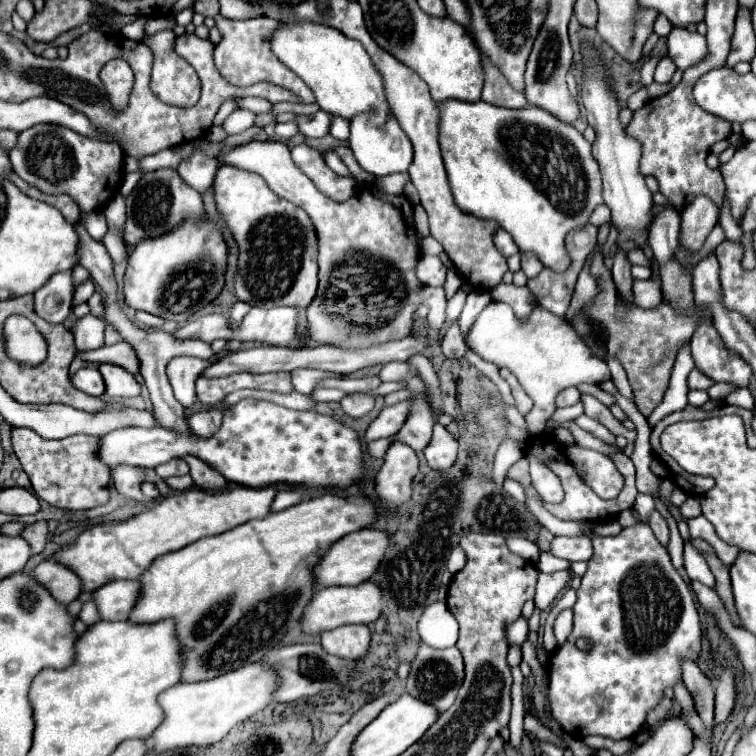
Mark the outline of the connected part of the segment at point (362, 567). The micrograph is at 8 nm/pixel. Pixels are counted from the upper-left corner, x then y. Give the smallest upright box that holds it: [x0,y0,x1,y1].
[314,528,392,586]

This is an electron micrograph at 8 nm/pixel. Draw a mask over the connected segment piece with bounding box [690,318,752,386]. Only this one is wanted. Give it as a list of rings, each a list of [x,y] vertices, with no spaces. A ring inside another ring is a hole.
[[[702,318],[698,322],[690,346],[696,368],[700,368],[714,382],[732,382],[736,386],[750,384],[750,364],[724,344],[712,320]]]

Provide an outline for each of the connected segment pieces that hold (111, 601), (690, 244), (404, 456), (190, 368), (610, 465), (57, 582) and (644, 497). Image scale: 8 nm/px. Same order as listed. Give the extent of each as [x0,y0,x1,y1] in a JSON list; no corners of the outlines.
[[94,580,140,620],[680,196,718,250],[376,442,418,510],[168,352,230,408],[566,446,624,500],[32,558,82,604],[634,494,656,524]]

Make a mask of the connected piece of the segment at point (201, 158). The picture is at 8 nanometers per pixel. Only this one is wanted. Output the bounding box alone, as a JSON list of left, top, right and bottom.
[176,142,218,194]

